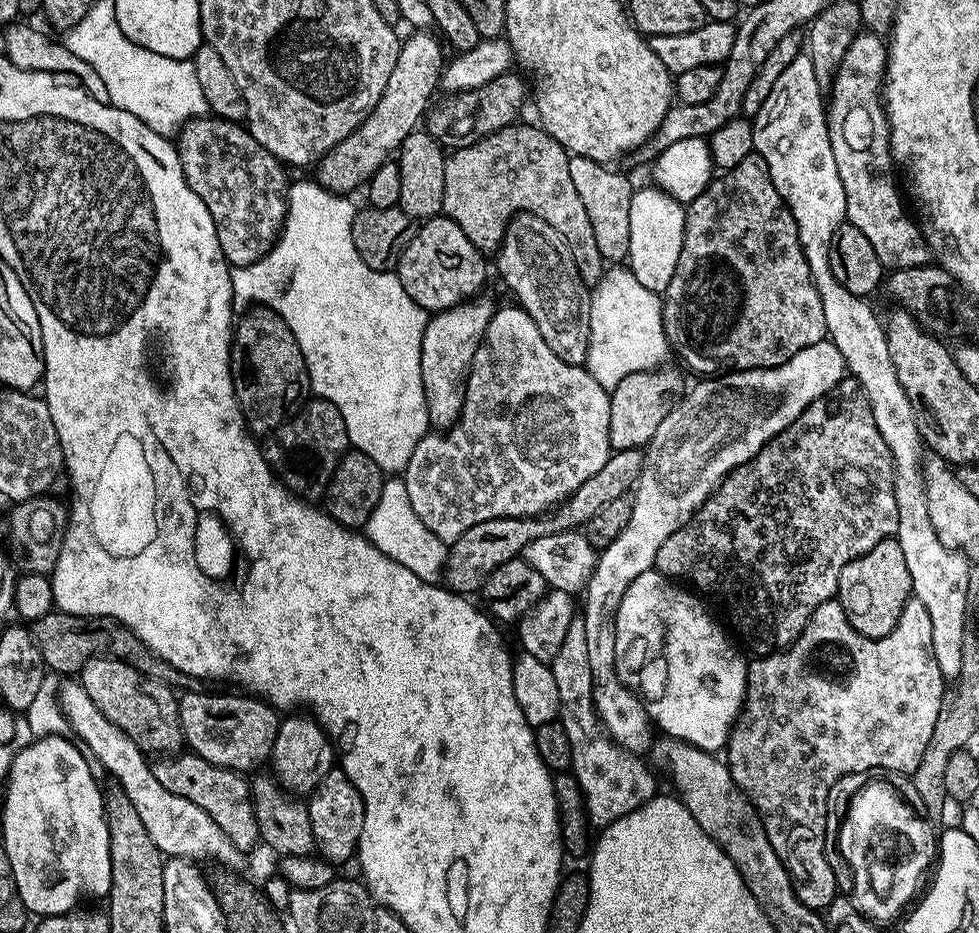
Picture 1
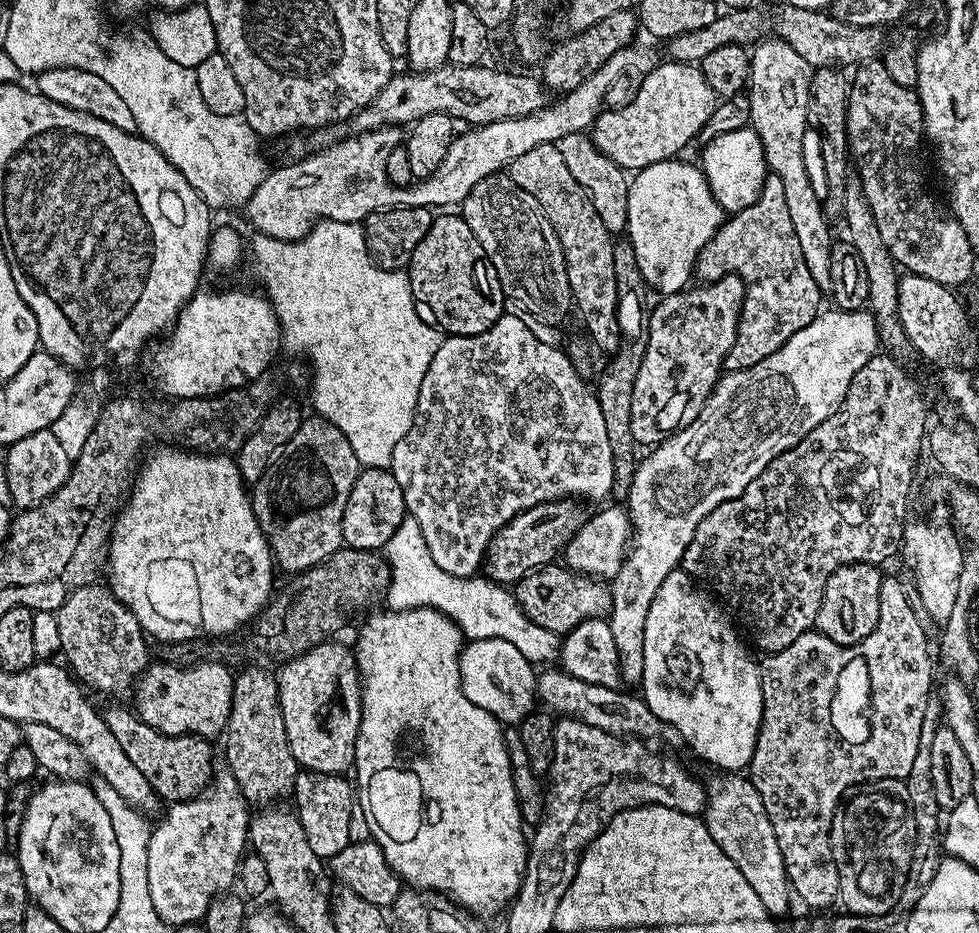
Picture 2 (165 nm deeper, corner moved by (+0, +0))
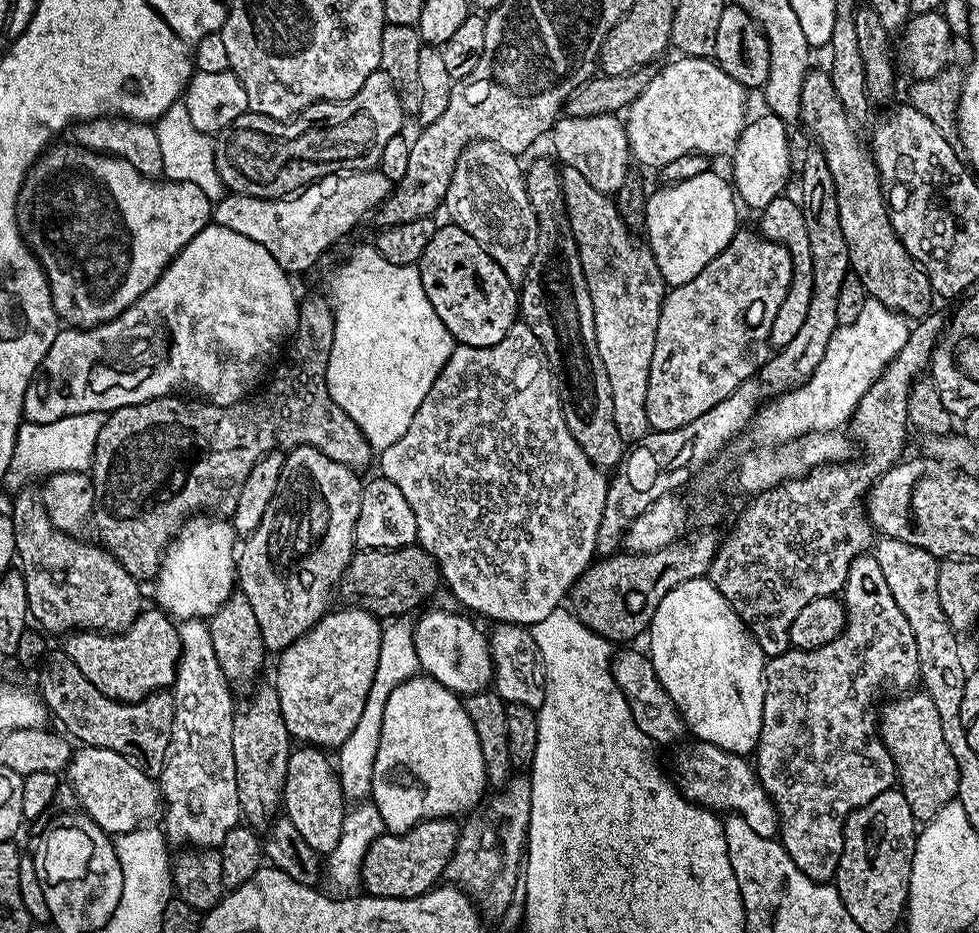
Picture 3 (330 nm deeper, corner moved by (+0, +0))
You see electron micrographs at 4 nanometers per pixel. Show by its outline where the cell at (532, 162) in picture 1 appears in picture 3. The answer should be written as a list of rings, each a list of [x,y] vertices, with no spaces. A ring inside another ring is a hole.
[[[560,168],[560,186],[564,195],[564,201],[566,202],[566,214],[570,222],[570,230],[574,230],[574,242],[578,246],[578,254],[582,262],[582,274],[586,278],[586,286],[590,290],[590,302],[594,306],[594,334],[598,342],[598,358],[602,358],[602,366],[606,366],[606,378],[610,378],[610,398],[614,402],[614,426],[618,426],[618,434],[623,440],[635,442],[648,435],[650,431],[648,419],[646,418],[646,386],[650,378],[650,358],[654,358],[654,338],[658,334],[660,307],[666,295],[666,285],[662,278],[662,270],[658,270],[658,262],[647,243],[640,242],[640,244],[635,244],[632,241],[635,240],[633,233],[629,232],[628,227],[622,222],[622,218],[616,209],[616,201],[609,193],[594,190],[594,186],[590,186],[590,182],[586,182],[586,178],[582,178],[582,174],[578,174],[578,170],[573,168]]]

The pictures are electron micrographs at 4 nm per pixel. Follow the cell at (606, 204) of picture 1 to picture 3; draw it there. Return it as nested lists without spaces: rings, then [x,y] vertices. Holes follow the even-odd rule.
[[[565,115],[552,125],[550,141],[556,151],[555,159],[563,167],[578,170],[594,190],[614,194],[622,182],[630,175],[630,153],[628,151],[628,135],[624,129],[625,121],[619,115],[591,116],[590,118],[574,118]]]

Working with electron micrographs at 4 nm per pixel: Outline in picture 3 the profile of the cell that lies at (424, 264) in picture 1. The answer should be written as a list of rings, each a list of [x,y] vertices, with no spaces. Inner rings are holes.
[[[448,222],[437,227],[430,246],[419,262],[422,290],[430,298],[430,306],[442,318],[453,341],[469,348],[494,346],[506,338],[506,334],[518,320],[518,288],[506,278],[502,266],[482,250],[478,242],[466,230]]]

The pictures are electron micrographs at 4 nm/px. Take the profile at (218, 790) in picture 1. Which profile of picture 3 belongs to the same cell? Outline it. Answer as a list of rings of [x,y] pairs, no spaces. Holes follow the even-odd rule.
[[[62,650],[49,651],[39,665],[39,672],[38,696],[48,712],[68,727],[69,737],[77,736],[84,746],[114,750],[133,760],[147,776],[159,777],[168,754],[168,738],[176,709],[176,698],[171,691],[153,692],[137,704],[111,700],[85,678],[82,670],[78,670],[78,666],[74,666],[72,659]]]

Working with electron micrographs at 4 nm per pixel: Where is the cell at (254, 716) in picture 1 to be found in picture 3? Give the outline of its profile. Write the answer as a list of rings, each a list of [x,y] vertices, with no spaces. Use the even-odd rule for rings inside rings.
[[[145,607],[140,617],[124,632],[101,634],[77,630],[62,644],[62,651],[102,694],[123,704],[137,704],[153,692],[171,689],[180,661],[180,634],[171,616],[159,607]]]

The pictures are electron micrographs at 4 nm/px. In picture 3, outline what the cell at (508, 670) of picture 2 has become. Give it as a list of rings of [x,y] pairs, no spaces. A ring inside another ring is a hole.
[[[428,612],[417,624],[414,624],[412,645],[416,648],[421,669],[432,679],[446,686],[450,691],[467,698],[475,692],[485,691],[493,683],[493,665],[489,637],[479,632],[467,615],[458,616],[454,612]]]

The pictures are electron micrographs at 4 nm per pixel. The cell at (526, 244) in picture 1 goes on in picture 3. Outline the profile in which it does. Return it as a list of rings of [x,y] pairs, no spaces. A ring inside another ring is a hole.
[[[485,140],[468,145],[456,159],[454,174],[446,190],[443,207],[448,208],[447,219],[474,238],[502,266],[506,278],[523,281],[526,270],[538,246],[538,226],[534,206],[524,185],[521,161],[506,150]]]

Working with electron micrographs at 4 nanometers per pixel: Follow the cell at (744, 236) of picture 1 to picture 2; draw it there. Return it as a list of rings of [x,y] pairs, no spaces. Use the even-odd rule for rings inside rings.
[[[768,174],[757,201],[741,212],[731,213],[720,225],[714,238],[710,238],[710,242],[706,242],[706,246],[698,254],[694,273],[697,281],[721,280],[729,274],[739,276],[746,289],[736,341],[728,352],[728,357],[724,359],[724,368],[729,372],[737,372],[762,362],[762,358],[774,354],[774,350],[778,350],[791,336],[798,334],[802,326],[810,326],[810,322],[821,311],[822,293],[818,282],[814,282],[810,269],[806,267],[806,258],[802,258],[802,246],[798,246],[798,234],[794,234],[794,222],[786,207],[786,190],[782,190],[782,178]]]

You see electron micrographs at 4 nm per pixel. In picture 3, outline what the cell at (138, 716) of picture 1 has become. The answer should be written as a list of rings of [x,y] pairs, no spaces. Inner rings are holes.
[[[17,491],[14,496],[16,501],[13,502],[12,509],[10,509],[12,529],[16,535],[18,570],[26,582],[26,602],[28,603],[29,617],[48,634],[51,632],[71,634],[77,630],[101,634],[126,631],[140,617],[142,611],[142,603],[140,604],[141,585],[130,574],[126,574],[124,567],[103,547],[91,548],[90,545],[83,544],[80,538],[75,535],[56,529],[50,522],[39,495],[35,491],[30,491]]]

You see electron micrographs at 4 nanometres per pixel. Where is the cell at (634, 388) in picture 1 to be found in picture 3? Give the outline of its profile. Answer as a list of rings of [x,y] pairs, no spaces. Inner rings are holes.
[[[733,231],[732,241],[690,282],[667,289],[660,307],[658,334],[654,338],[654,358],[650,358],[650,378],[646,386],[646,418],[653,432],[678,430],[718,402],[730,398],[742,382],[756,375],[756,370],[770,355],[770,326],[778,315],[778,306],[786,302],[792,284],[792,256],[781,244],[765,240],[759,231]]]

